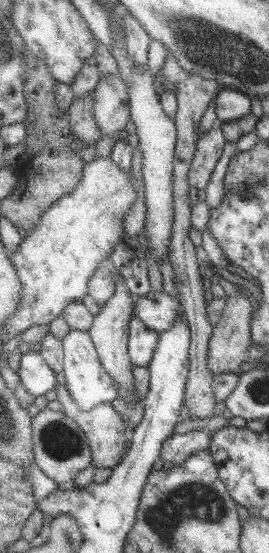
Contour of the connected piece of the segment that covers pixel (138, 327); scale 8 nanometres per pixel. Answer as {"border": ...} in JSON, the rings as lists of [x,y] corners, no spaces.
{"border":[[[134,299],[127,330],[127,354],[133,367],[148,367],[155,351],[158,335],[155,330],[150,330],[134,312]]]}

